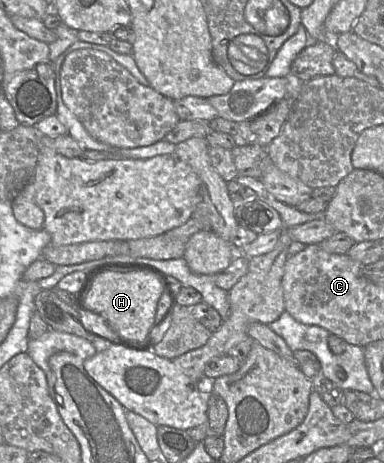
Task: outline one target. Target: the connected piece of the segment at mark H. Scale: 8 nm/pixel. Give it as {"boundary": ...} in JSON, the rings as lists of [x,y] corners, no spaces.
{"boundary":[[[106,271],[98,275],[82,304],[84,310],[101,315],[119,336],[118,339],[143,343],[154,323],[163,287],[157,276],[148,271]]]}

